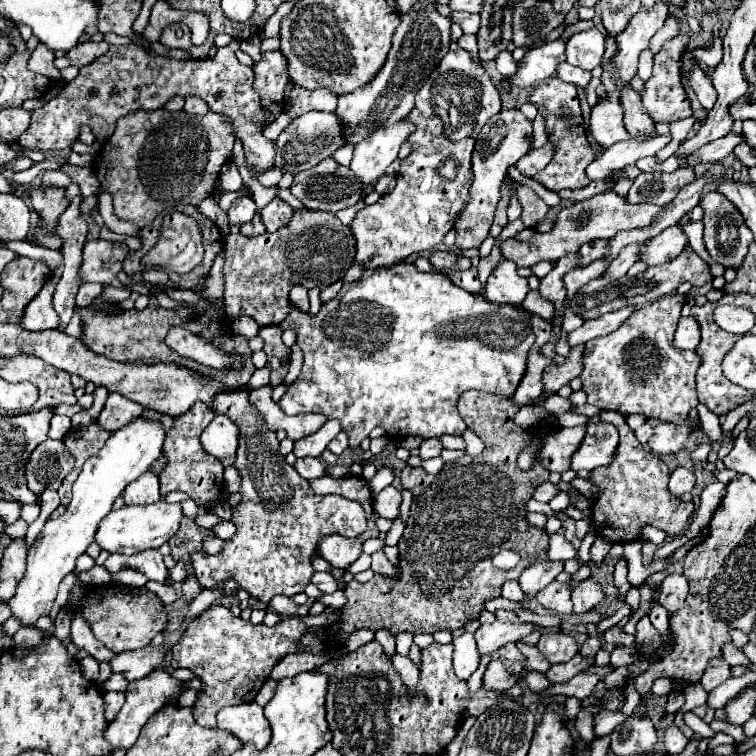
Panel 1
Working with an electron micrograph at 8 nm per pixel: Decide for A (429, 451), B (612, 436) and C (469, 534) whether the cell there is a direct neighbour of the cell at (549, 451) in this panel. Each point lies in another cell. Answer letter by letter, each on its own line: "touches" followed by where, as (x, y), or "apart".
A: apart
B: touches (578, 447)
C: touches (542, 464)

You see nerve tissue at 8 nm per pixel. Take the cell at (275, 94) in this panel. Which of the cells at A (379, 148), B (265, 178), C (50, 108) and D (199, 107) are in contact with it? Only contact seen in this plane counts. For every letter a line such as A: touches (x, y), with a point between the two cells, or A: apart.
A: apart
B: apart
C: touches (258, 94)
D: apart

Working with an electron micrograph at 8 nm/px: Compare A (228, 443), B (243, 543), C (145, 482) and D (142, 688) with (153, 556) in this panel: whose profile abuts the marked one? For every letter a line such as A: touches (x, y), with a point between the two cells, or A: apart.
A: apart
B: apart
C: apart
D: apart

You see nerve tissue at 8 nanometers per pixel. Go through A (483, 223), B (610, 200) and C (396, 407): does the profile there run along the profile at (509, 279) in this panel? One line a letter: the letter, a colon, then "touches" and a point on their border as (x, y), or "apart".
A: apart
B: touches (512, 262)
C: touches (496, 303)

